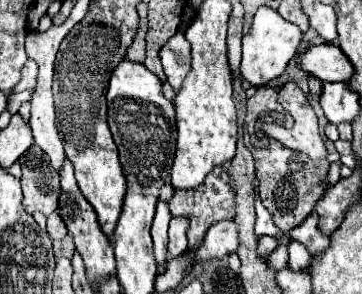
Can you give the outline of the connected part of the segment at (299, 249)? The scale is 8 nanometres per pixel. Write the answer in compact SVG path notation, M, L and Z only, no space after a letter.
M292 241L288 245L288 265L286 267L302 269L302 267L306 267L310 263L310 259L312 259L312 255L308 253L308 249L304 245L300 245L296 241Z

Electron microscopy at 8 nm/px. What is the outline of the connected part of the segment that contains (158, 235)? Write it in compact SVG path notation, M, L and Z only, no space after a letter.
M158 199L156 205L156 215L152 221L152 239L154 239L154 257L158 261L158 271L164 273L166 265L166 245L168 245L168 223L172 215L168 211L168 203Z

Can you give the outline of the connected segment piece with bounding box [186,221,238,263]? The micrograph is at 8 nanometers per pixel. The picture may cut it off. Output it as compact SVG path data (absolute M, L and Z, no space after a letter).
M218 221L214 223L200 249L196 251L186 251L196 257L198 263L208 261L208 259L222 259L224 255L230 255L238 249L238 227L234 221Z

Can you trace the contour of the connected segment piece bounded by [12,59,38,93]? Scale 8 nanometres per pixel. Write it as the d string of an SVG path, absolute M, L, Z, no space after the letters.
M28 59L24 63L24 67L22 67L20 81L18 81L18 85L12 91L18 93L18 91L24 91L24 89L34 89L36 87L36 77L38 77L38 65L32 59Z

